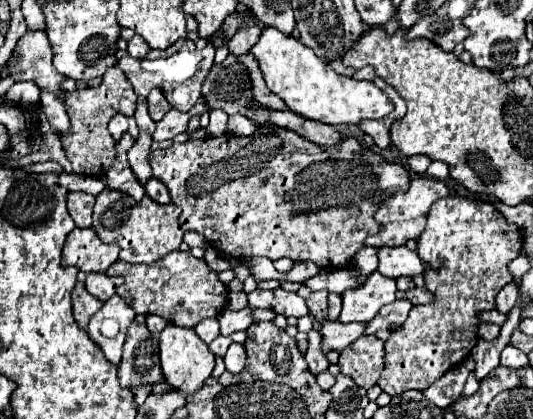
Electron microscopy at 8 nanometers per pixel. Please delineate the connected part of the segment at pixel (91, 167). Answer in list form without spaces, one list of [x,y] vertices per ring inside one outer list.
[[[117,65],[109,69],[109,73],[105,73],[99,87],[95,89],[79,87],[77,91],[65,95],[65,107],[71,119],[71,127],[65,135],[61,135],[61,143],[63,143],[63,151],[67,159],[71,161],[73,173],[81,173],[81,175],[105,175],[107,173],[115,157],[115,141],[107,131],[107,123],[117,113],[133,117],[135,105],[137,105],[137,95],[133,87],[129,85],[125,73],[117,69]]]

